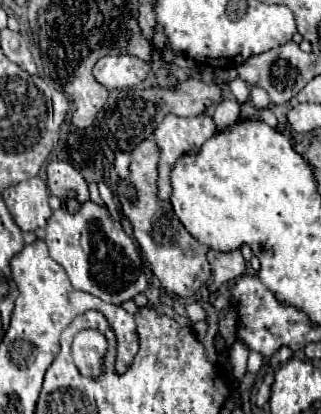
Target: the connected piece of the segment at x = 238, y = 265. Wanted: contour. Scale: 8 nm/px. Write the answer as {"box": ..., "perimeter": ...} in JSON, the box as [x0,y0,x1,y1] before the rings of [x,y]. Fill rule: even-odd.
{"box":[208,249,246,285],"perimeter":[[[210,249],[208,251],[208,263],[212,265],[216,285],[222,285],[226,281],[232,281],[232,279],[240,277],[246,269],[246,263],[244,263],[244,257],[242,257],[240,249],[230,251],[230,253]]]}

